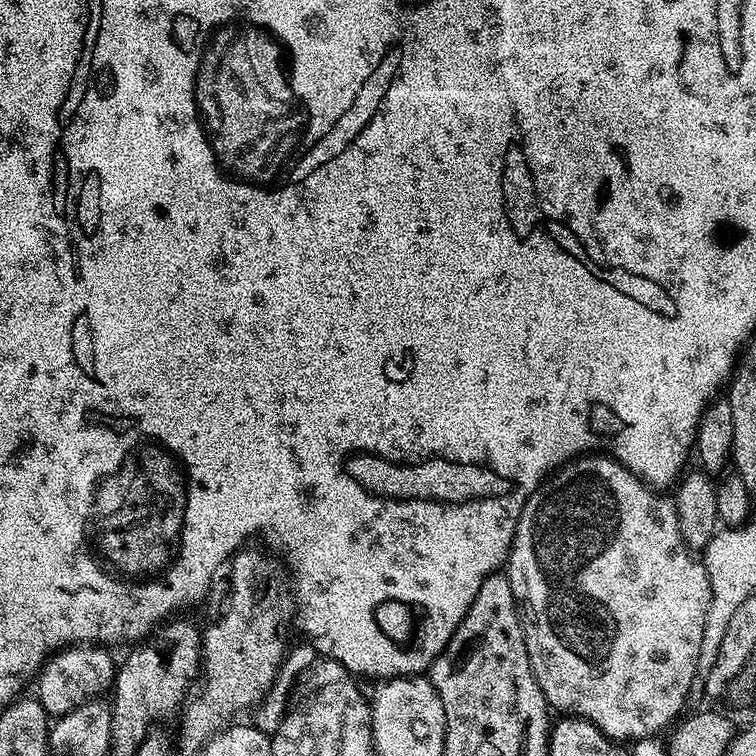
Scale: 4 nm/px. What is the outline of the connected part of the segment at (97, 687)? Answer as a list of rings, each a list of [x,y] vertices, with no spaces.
[[[77,644],[61,648],[59,652],[54,652],[48,657],[48,661],[38,673],[34,692],[49,717],[64,716],[70,710],[82,706],[87,700],[103,697],[113,687],[118,664],[117,661],[112,661],[108,652],[111,651],[104,646]]]

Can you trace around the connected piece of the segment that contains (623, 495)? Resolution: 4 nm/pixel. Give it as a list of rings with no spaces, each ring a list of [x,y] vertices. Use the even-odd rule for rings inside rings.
[[[603,454],[577,456],[575,460],[570,460],[557,468],[534,494],[530,494],[516,523],[512,550],[506,561],[506,575],[522,617],[530,666],[534,670],[534,678],[546,698],[549,709],[556,711],[557,708],[560,714],[589,720],[591,724],[598,726],[598,730],[602,730],[602,734],[617,742],[635,742],[655,737],[660,734],[656,732],[662,731],[664,727],[667,729],[681,715],[679,712],[683,710],[684,703],[688,700],[688,691],[691,690],[692,683],[695,680],[697,683],[698,680],[704,619],[712,601],[712,591],[703,559],[697,558],[683,541],[678,526],[678,514],[675,512],[675,502],[671,495],[661,494],[649,488],[644,481],[637,478],[630,470],[626,470],[626,466],[622,466],[611,456]]]

